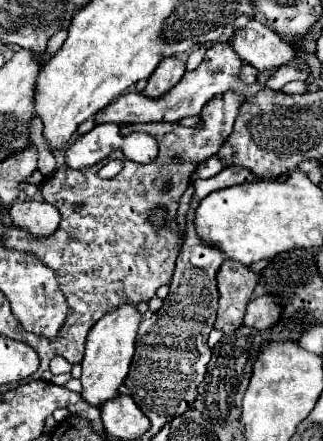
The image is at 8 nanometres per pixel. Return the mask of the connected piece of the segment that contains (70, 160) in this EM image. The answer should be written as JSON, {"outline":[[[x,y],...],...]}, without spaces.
{"outline":[[[95,125],[89,133],[79,135],[77,141],[65,151],[65,165],[71,169],[85,169],[103,161],[113,149],[119,149],[121,143],[123,137],[119,135],[119,125]]]}

